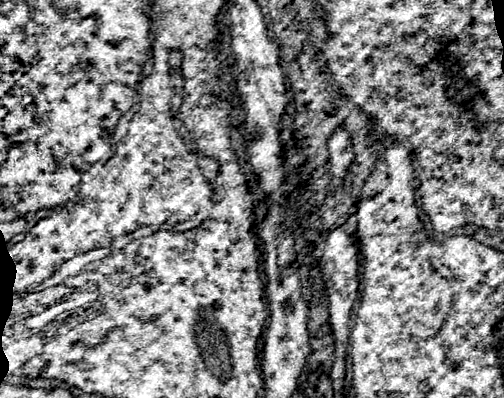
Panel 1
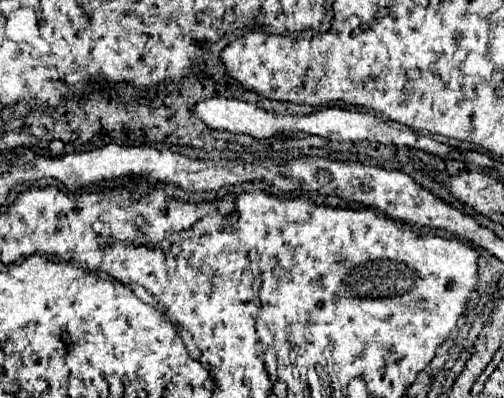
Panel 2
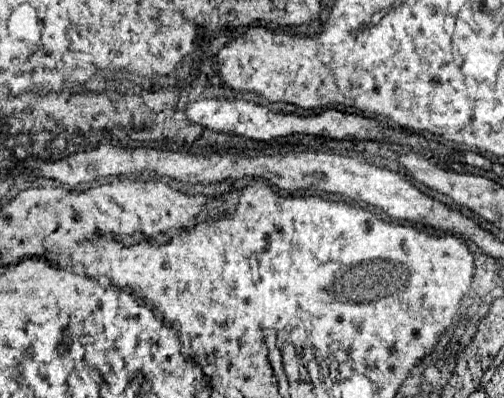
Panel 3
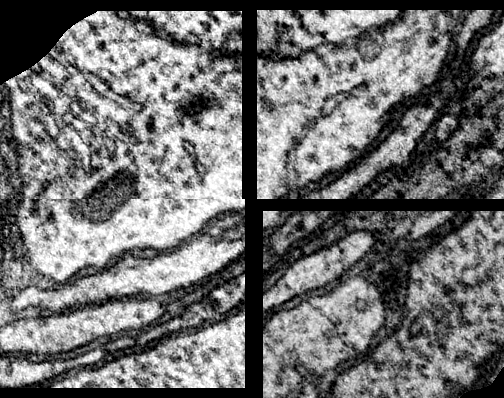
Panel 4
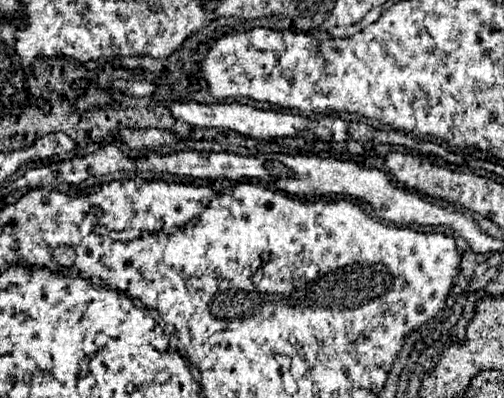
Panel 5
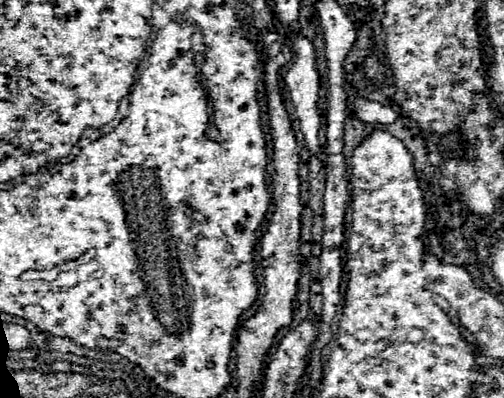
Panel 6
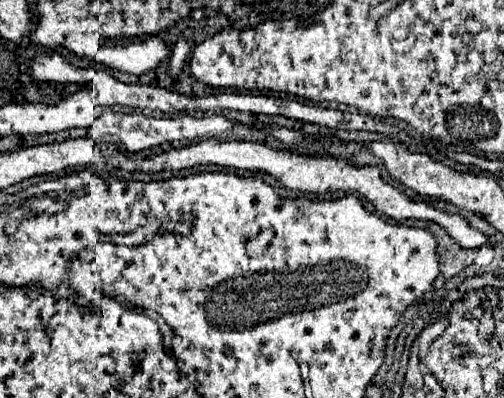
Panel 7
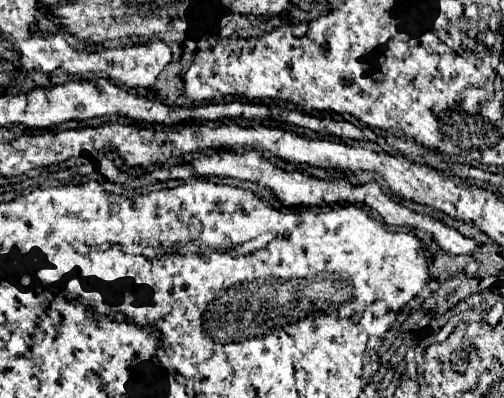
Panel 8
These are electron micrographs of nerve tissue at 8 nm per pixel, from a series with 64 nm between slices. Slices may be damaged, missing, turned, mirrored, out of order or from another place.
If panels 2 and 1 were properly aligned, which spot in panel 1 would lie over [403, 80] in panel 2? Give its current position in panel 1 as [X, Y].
[395, 319]

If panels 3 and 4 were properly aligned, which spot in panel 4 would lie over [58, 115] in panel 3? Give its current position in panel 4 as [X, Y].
[461, 154]

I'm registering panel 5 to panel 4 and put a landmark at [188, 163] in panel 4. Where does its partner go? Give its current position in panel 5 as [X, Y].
[268, 267]

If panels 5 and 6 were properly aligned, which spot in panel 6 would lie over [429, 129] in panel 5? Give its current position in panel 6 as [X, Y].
[337, 365]

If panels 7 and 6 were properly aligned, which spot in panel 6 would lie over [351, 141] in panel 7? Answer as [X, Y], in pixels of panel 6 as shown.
[310, 293]

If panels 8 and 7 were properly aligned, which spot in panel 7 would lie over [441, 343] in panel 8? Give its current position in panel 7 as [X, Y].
[441, 334]

